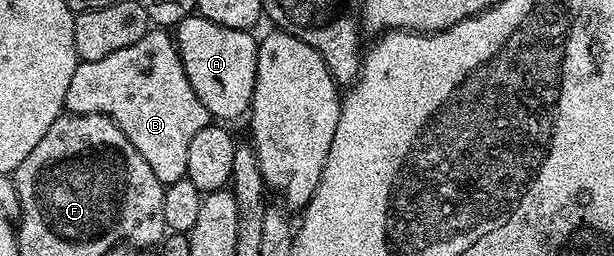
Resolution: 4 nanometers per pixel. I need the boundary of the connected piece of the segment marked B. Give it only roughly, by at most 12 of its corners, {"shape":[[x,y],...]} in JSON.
{"shape":[[175,37],[80,62],[64,108],[104,114],[162,183],[210,125]]}

